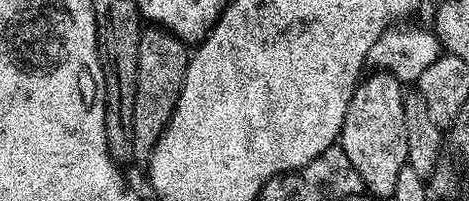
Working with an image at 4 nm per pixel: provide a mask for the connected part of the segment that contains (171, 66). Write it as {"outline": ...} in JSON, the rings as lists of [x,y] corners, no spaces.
{"outline":[[[161,26],[143,27],[140,38],[140,54],[136,70],[136,103],[132,113],[132,138],[135,157],[149,161],[150,151],[156,146],[160,134],[168,126],[184,86],[184,74],[188,70],[191,49],[185,40]]]}

